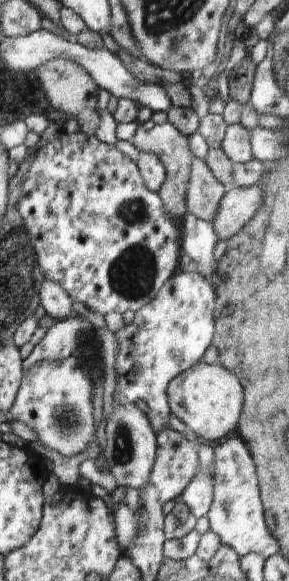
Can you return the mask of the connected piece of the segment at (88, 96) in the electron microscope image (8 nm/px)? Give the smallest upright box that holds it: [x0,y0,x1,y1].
[35,58,100,117]

